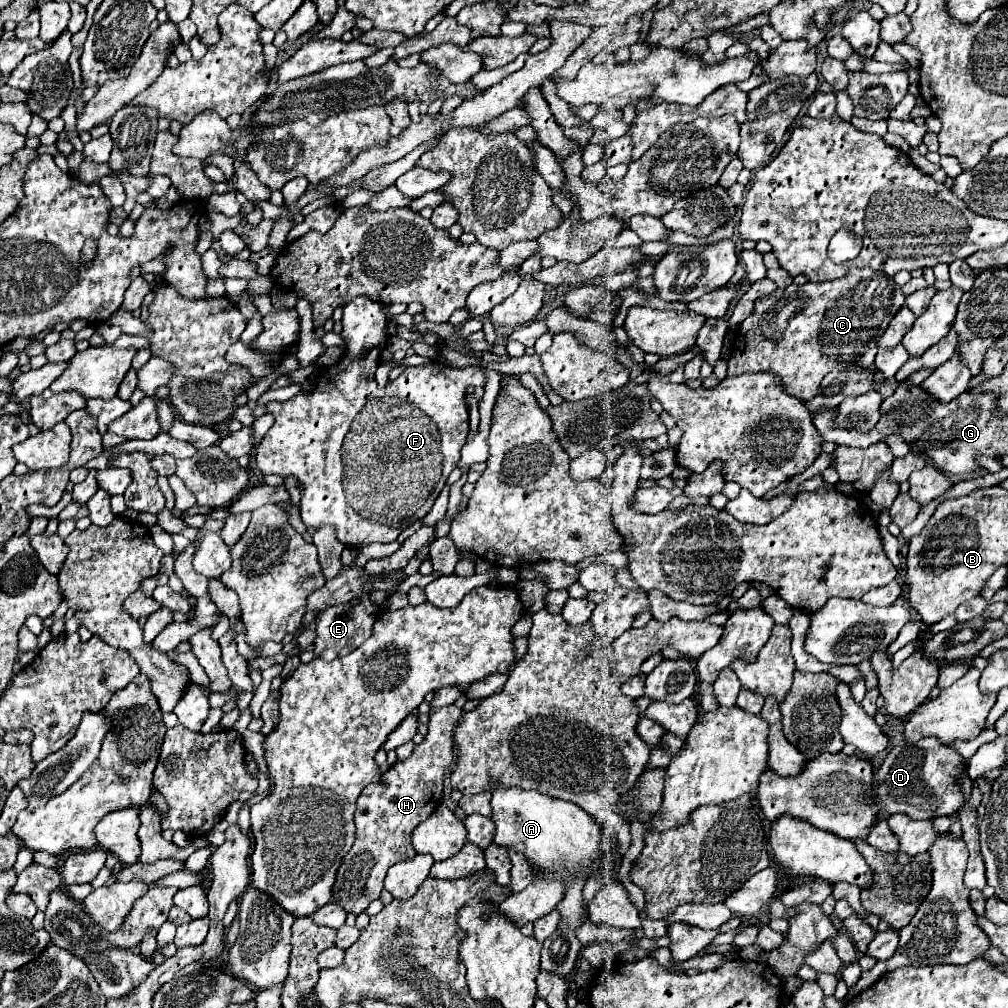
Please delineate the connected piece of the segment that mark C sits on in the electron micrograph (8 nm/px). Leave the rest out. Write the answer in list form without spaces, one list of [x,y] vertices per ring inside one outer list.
[[[854,268],[840,280],[830,282],[808,282],[804,286],[790,284],[788,288],[778,288],[766,298],[756,300],[754,312],[738,328],[738,344],[728,360],[728,376],[738,376],[746,372],[776,372],[790,394],[808,402],[816,396],[822,378],[846,364],[856,362],[868,348],[874,348],[888,328],[890,320],[904,306],[904,294],[894,278],[874,272],[870,268]]]

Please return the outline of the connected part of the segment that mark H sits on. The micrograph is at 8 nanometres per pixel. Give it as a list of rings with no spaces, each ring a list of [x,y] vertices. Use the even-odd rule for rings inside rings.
[[[454,704],[430,710],[430,724],[424,742],[414,748],[408,760],[396,762],[388,772],[384,772],[384,784],[370,784],[360,794],[354,818],[356,840],[352,850],[344,856],[332,886],[332,902],[342,906],[346,912],[364,912],[368,904],[380,896],[388,868],[416,856],[410,836],[412,830],[440,806],[442,780],[452,762],[452,736],[462,714],[464,710]]]

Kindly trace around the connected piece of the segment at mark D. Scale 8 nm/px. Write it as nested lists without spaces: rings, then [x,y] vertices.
[[[922,738],[916,744],[900,742],[890,750],[886,760],[876,770],[876,776],[874,776],[876,802],[888,814],[900,812],[914,820],[930,820],[930,818],[938,818],[938,816],[958,814],[958,810],[962,808],[962,786],[958,786],[958,778],[962,778],[966,766],[968,766],[968,762],[954,748],[940,744],[936,738]]]

